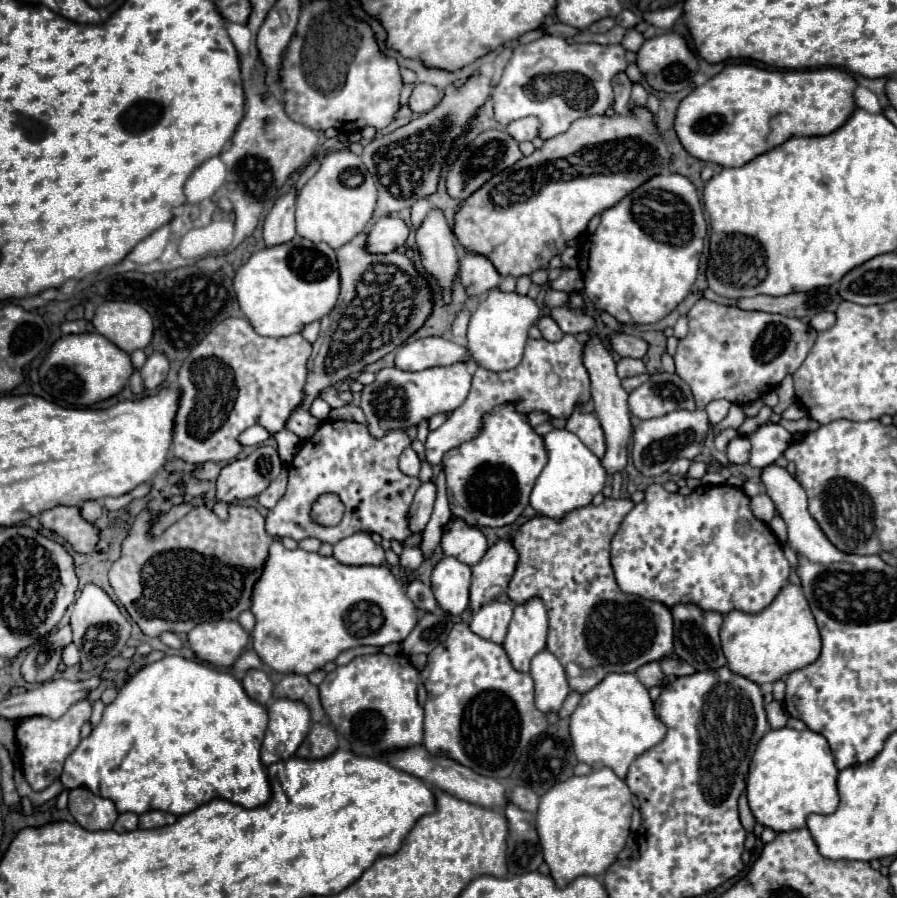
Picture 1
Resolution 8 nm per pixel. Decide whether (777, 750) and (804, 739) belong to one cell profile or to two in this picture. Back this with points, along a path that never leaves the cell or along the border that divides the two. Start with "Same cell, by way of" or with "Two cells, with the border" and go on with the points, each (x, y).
Same cell, by way of (803, 743)

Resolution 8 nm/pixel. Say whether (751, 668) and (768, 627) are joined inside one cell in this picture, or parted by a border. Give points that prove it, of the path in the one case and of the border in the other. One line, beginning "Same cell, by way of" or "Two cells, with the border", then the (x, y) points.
Same cell, by way of (758, 650)

